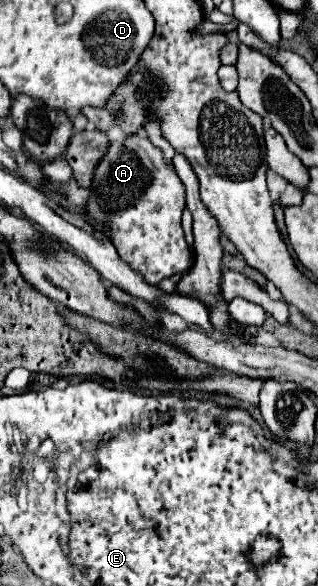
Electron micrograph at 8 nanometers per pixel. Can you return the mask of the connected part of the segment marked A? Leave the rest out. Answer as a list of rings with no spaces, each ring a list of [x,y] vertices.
[[[140,131],[126,135],[122,141],[110,141],[106,157],[98,161],[98,169],[94,171],[92,185],[88,187],[90,197],[86,201],[86,213],[90,213],[90,217],[98,217],[98,221],[110,221],[110,225],[114,225],[114,237],[110,237],[112,245],[118,249],[122,261],[134,267],[136,273],[142,273],[148,285],[158,285],[162,279],[172,275],[184,275],[190,271],[190,265],[194,265],[194,253],[186,245],[180,225],[180,217],[186,207],[186,187],[172,165],[164,161],[158,165],[152,159],[156,151],[158,149],[148,141],[148,137],[142,137]]]

